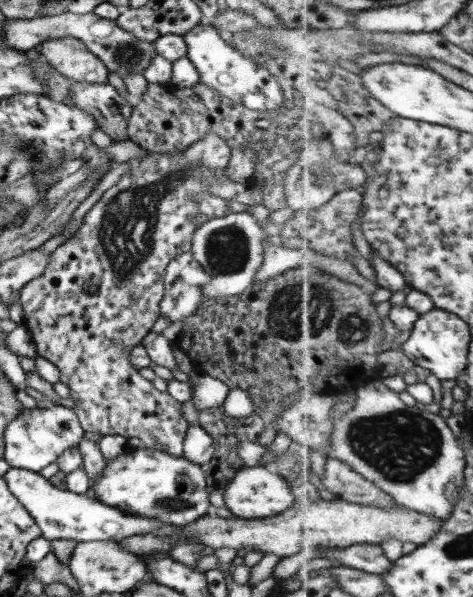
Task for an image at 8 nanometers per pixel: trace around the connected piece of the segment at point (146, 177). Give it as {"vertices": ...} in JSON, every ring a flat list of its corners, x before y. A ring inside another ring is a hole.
{"vertices":[[149,149,145,150,147,153,143,157,129,159,128,163,131,163,130,171,122,176,117,184,104,191,102,197,85,215,79,230,74,236,73,242,65,242,61,246,58,246,55,251,51,252,49,264,43,271,43,274,39,278,26,283,19,298,24,310,25,322,23,325,32,334,32,340,38,348,38,356,48,359,60,371,60,381,68,385,68,389,70,389,69,396,72,399,76,399,76,404,72,409,77,412,78,422,80,422,80,426,86,434,98,434,102,437,106,435,120,435,127,439,136,437,139,441,142,441,143,447,164,451,174,457,182,457,183,443,190,423,186,423,186,419,182,417,181,403,176,401,167,391,163,392,156,389,152,381,148,381,139,371,136,371,130,365,130,352,132,352,134,347,142,345,142,340,152,331,160,315,160,303,164,296,162,281,167,265,177,255,188,252,191,249,193,235,198,229,198,224,194,224,190,217,200,213,196,206,196,200,192,197,196,193,210,193,208,190,210,183,228,181,229,178,226,176,225,169,210,169,202,164,188,163,185,155,183,155,183,151,158,153,149,151]]}

